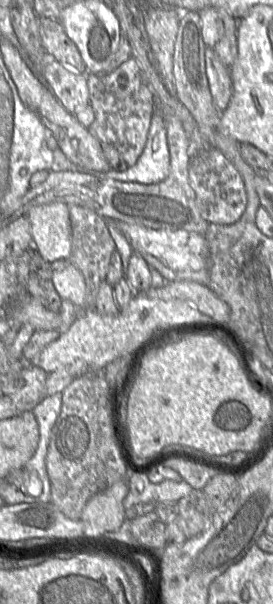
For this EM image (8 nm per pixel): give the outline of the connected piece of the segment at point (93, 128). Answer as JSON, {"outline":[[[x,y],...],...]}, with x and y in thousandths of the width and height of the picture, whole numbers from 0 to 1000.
{"outline":[[[480,93],[469,99],[451,103],[440,109],[432,109],[425,114],[414,118],[388,121],[388,123],[352,123],[352,121],[330,121],[322,119],[315,123],[315,134],[319,134],[319,142],[326,149],[326,172],[341,179],[348,197],[333,207],[322,210],[322,217],[366,235],[370,243],[381,237],[403,237],[410,238],[443,255],[458,268],[469,272],[473,276],[487,275],[513,257],[520,255],[535,235],[538,235],[538,225],[546,219],[546,210],[553,205],[553,195],[560,189],[560,172],[557,172],[557,164],[553,164],[553,149],[549,146],[520,134],[516,131],[516,114],[509,111],[505,101],[491,93]]]}

